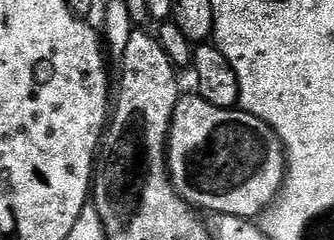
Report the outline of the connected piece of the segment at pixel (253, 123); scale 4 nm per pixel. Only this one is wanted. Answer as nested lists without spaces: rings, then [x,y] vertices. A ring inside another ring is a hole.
[[[197,94],[183,95],[170,123],[166,165],[170,167],[170,181],[175,190],[195,209],[206,214],[258,218],[278,199],[282,183],[286,181],[286,146],[268,122],[252,114],[238,108],[212,106],[212,102],[204,102],[204,98]]]

